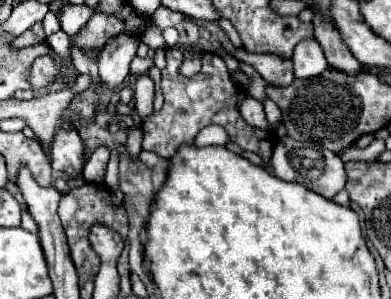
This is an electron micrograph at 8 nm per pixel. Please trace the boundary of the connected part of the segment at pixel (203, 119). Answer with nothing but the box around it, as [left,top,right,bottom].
[143,51,279,171]

